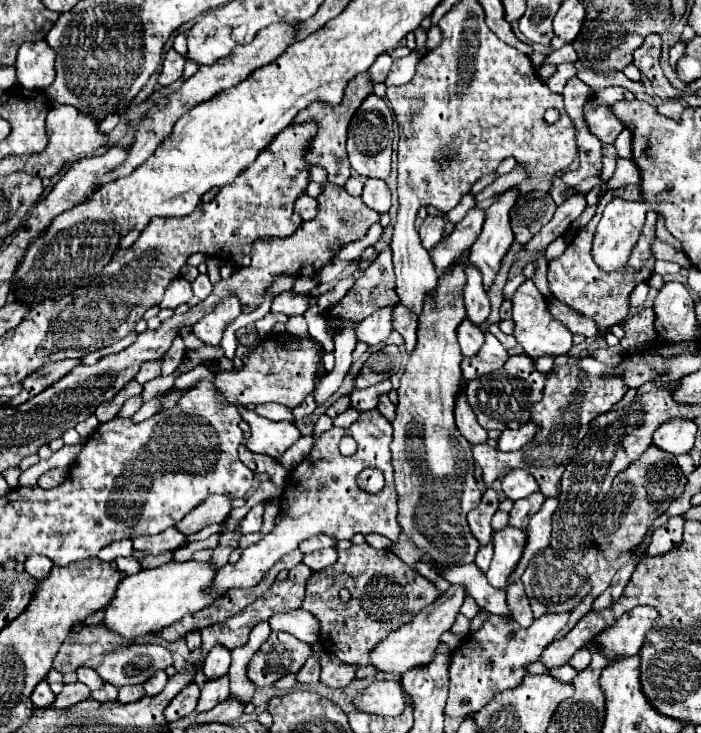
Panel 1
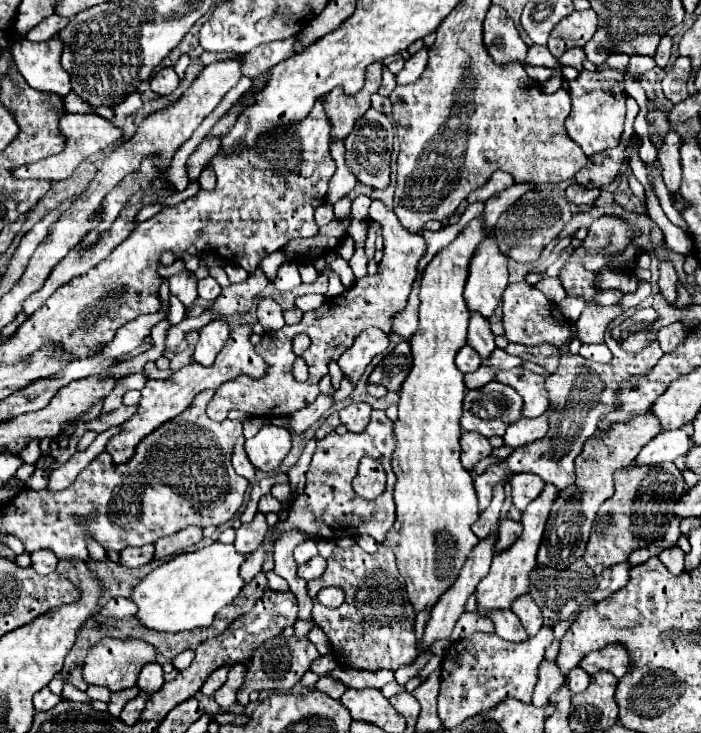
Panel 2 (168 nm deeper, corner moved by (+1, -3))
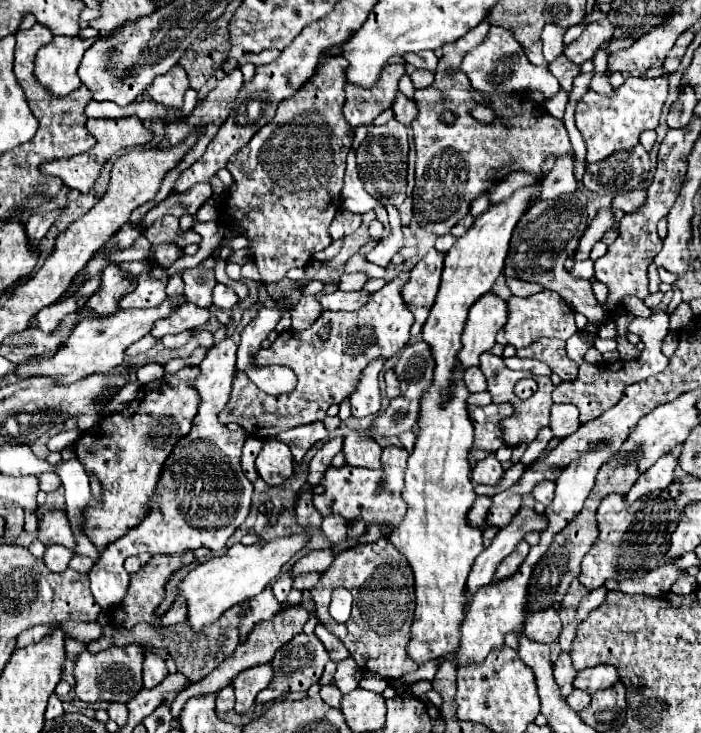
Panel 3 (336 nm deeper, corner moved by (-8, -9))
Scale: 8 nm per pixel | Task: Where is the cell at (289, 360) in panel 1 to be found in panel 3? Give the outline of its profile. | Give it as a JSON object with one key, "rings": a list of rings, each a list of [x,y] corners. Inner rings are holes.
{"rings":[[[399,271],[383,289],[373,293],[369,301],[357,311],[323,311],[321,317],[305,331],[283,331],[271,343],[269,349],[261,349],[257,355],[257,365],[287,365],[297,375],[297,387],[285,395],[267,395],[239,373],[233,379],[231,399],[219,413],[223,425],[237,423],[249,435],[255,437],[275,437],[297,425],[323,421],[329,405],[341,403],[351,395],[359,373],[363,367],[375,359],[389,359],[399,349],[409,343],[409,329],[413,325],[413,315],[407,309],[401,289],[409,281],[411,271]],[[383,315],[383,317],[381,317]],[[329,327],[329,337],[321,339],[319,329]],[[337,327],[337,329],[335,329]],[[353,333],[353,335],[349,335]]]}

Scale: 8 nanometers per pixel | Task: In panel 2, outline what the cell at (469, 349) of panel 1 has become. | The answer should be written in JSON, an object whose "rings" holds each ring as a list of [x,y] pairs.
{"rings":[[[464,345],[458,355],[456,355],[456,367],[462,373],[474,373],[480,367],[480,357],[478,353],[474,353],[474,349],[470,345]]]}

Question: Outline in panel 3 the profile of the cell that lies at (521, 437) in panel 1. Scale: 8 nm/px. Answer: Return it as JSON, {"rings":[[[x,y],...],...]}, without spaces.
{"rings":[[[553,405],[549,429],[557,439],[571,435],[579,427],[579,411],[575,405]]]}

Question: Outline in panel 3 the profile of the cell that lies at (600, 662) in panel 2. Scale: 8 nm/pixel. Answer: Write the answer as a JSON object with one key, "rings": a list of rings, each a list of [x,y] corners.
{"rings":[[[597,665],[591,669],[583,669],[575,677],[575,687],[587,693],[595,693],[599,689],[607,689],[619,681],[619,673],[613,665]]]}

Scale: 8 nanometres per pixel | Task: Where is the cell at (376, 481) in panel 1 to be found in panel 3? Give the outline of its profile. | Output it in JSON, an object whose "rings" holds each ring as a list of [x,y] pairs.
{"rings":[[[359,429],[349,431],[349,435],[343,441],[345,461],[355,467],[367,467],[367,469],[381,469],[381,447],[375,439],[369,435],[363,437]]]}

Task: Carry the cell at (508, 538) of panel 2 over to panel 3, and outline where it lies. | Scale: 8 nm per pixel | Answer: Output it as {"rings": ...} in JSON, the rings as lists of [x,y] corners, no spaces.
{"rings":[[[521,541],[515,547],[515,551],[507,559],[503,559],[503,563],[497,567],[495,579],[505,579],[507,575],[513,575],[519,569],[519,565],[523,563],[523,559],[527,557],[527,551],[529,551],[529,543],[527,541]]]}

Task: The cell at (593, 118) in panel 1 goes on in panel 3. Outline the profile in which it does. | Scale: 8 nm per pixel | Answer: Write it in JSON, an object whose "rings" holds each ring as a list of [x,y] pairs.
{"rings":[[[627,77],[625,83],[613,89],[611,95],[599,95],[595,91],[587,91],[575,111],[575,125],[581,131],[587,145],[587,163],[597,163],[615,151],[631,151],[639,143],[639,135],[645,129],[655,129],[659,123],[659,115],[663,103],[667,99],[667,79],[655,77]]]}

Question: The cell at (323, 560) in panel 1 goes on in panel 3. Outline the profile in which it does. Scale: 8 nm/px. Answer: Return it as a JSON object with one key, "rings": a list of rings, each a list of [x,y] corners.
{"rings":[[[303,573],[303,575],[299,575],[299,577],[295,579],[293,587],[301,589],[301,591],[305,591],[305,589],[309,589],[309,591],[311,591],[311,589],[315,589],[315,587],[317,587],[319,579],[321,579],[321,575],[319,575],[319,573]]]}

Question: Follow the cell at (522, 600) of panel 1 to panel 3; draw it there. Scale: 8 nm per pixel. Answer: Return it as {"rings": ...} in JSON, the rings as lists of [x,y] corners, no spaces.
{"rings":[[[553,607],[531,611],[525,621],[525,633],[529,639],[535,639],[539,643],[553,643],[561,633],[561,619],[557,611]]]}

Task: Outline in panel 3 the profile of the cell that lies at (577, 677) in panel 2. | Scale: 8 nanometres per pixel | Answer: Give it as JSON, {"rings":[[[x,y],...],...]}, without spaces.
{"rings":[[[575,689],[569,697],[567,697],[567,703],[571,709],[575,709],[577,713],[583,711],[589,703],[591,703],[591,695],[587,691],[581,691],[581,689]]]}

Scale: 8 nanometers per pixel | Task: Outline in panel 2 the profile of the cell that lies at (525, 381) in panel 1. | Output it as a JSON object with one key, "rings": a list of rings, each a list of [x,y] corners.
{"rings":[[[490,381],[482,389],[468,391],[464,397],[462,429],[476,431],[484,437],[502,437],[512,421],[520,419],[522,397],[498,381]]]}

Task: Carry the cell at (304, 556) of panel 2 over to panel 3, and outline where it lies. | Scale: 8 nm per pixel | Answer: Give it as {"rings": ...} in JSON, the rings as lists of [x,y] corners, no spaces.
{"rings":[[[287,569],[285,573],[281,573],[281,577],[279,579],[275,579],[275,583],[273,583],[273,591],[275,591],[275,597],[277,597],[277,601],[285,601],[287,599],[287,595],[289,595],[289,589],[293,587],[293,581],[295,581],[295,575],[293,575],[293,571],[291,569]]]}

